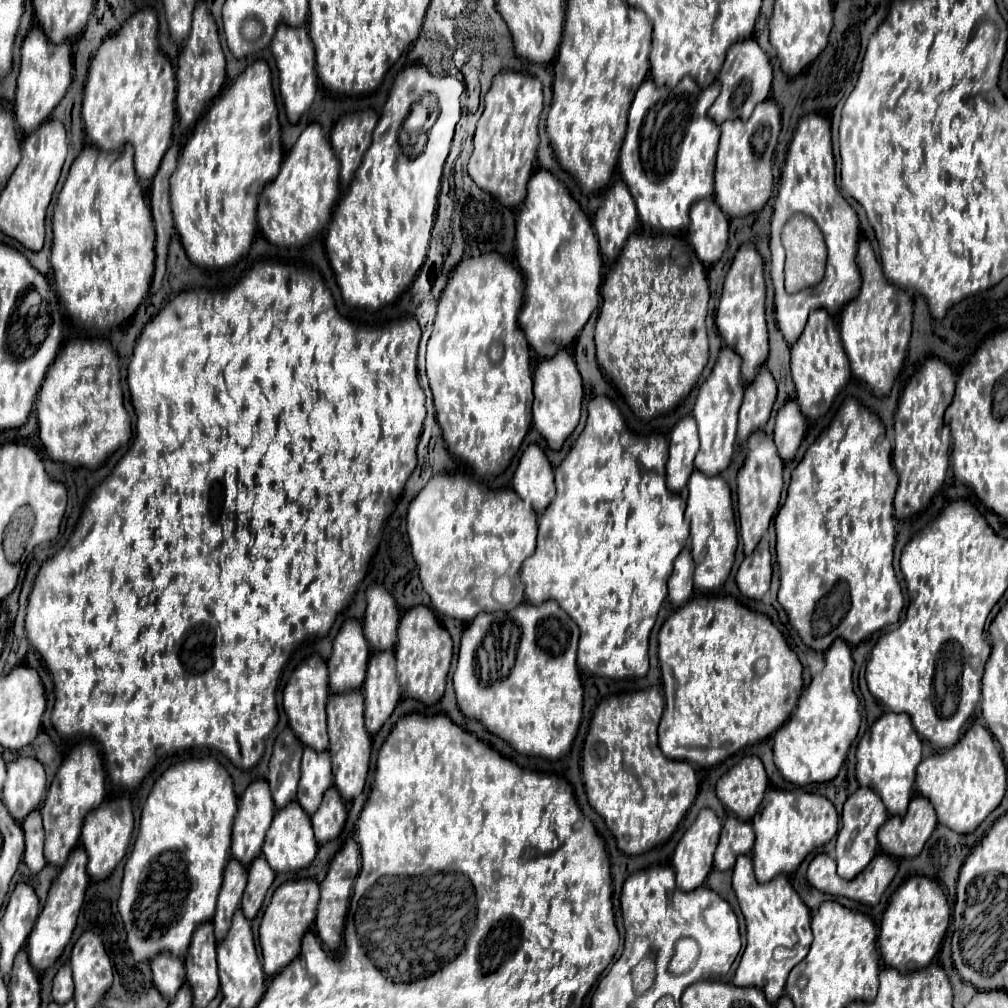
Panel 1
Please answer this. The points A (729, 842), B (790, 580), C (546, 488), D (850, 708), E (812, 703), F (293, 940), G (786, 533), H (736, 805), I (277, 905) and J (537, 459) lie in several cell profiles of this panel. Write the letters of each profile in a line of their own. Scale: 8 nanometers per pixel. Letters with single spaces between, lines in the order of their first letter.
A
B G
C J
D E
F I
H

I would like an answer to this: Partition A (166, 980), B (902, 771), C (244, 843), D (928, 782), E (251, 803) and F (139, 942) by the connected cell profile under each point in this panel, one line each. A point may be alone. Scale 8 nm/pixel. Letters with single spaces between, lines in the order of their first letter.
A
B
C E
D
F

